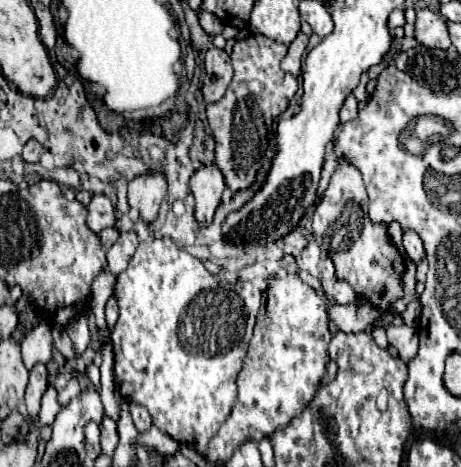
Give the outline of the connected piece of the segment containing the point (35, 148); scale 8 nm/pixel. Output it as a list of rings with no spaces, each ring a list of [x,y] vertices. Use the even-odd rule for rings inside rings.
[[[28,140],[28,144],[24,146],[24,152],[22,152],[22,158],[24,158],[26,162],[38,162],[40,156],[44,154],[44,150],[46,150],[46,148],[44,148],[40,142]]]

